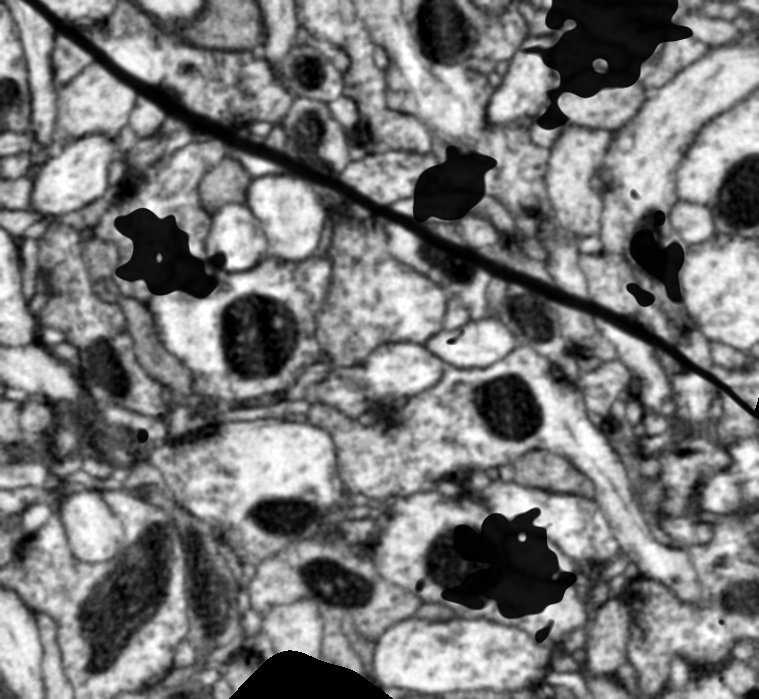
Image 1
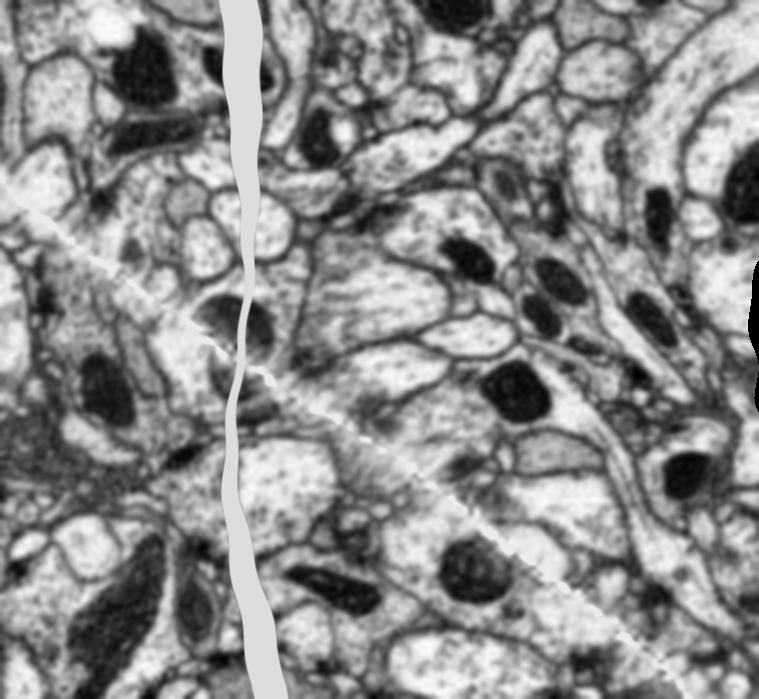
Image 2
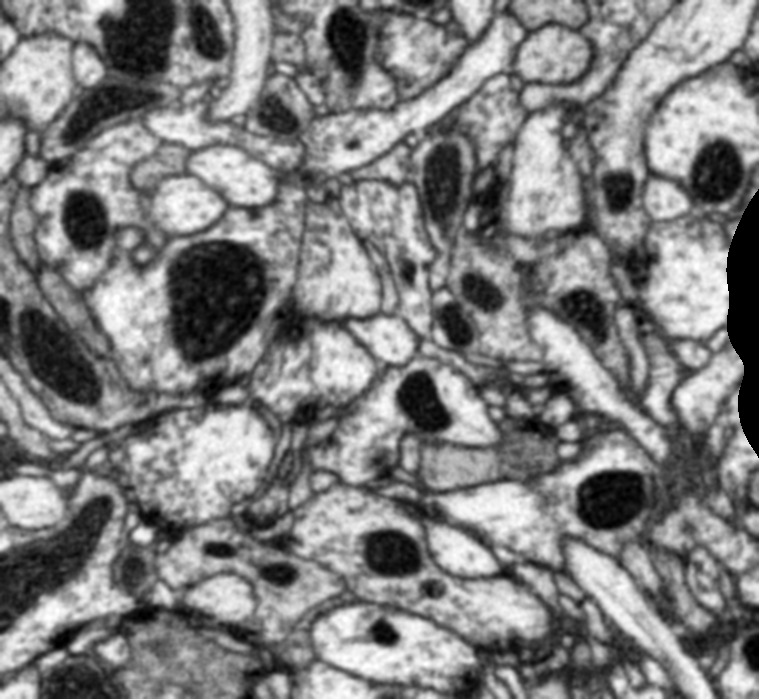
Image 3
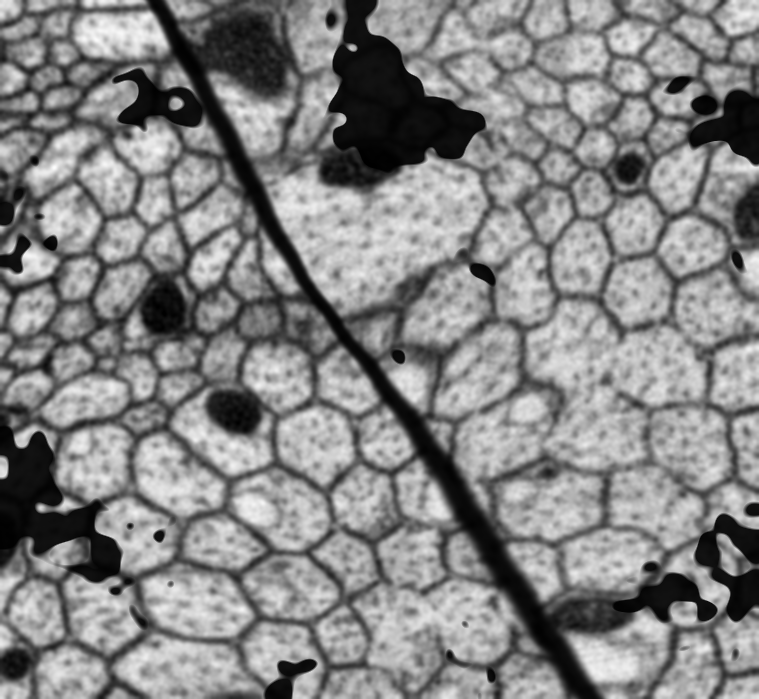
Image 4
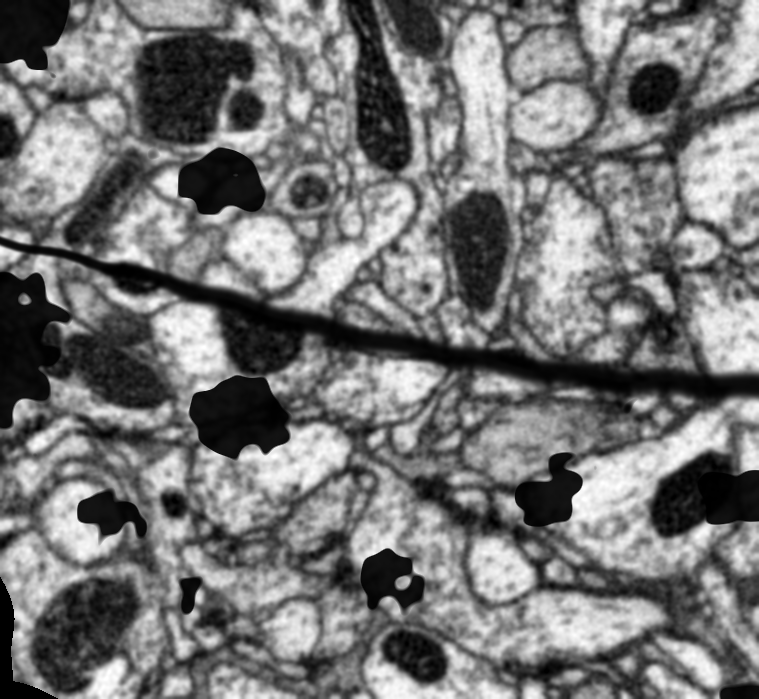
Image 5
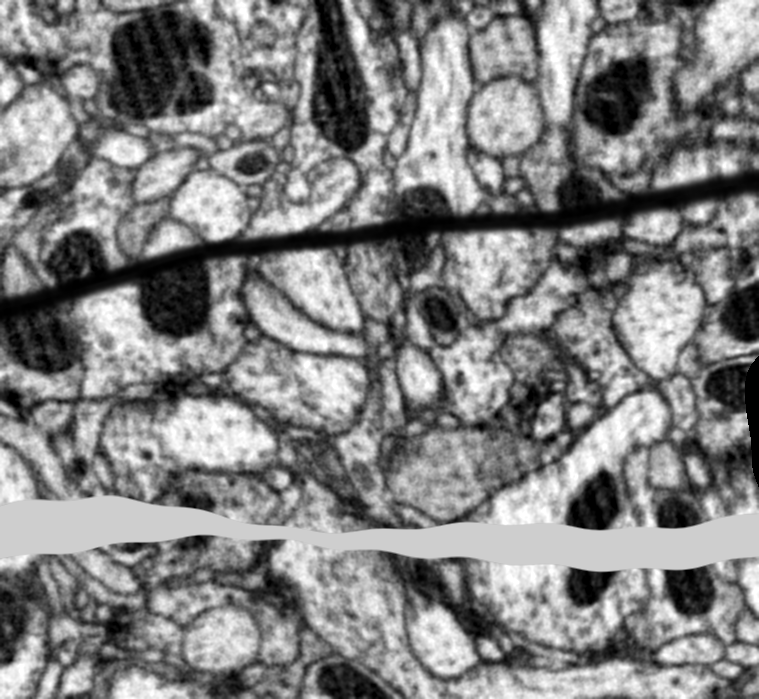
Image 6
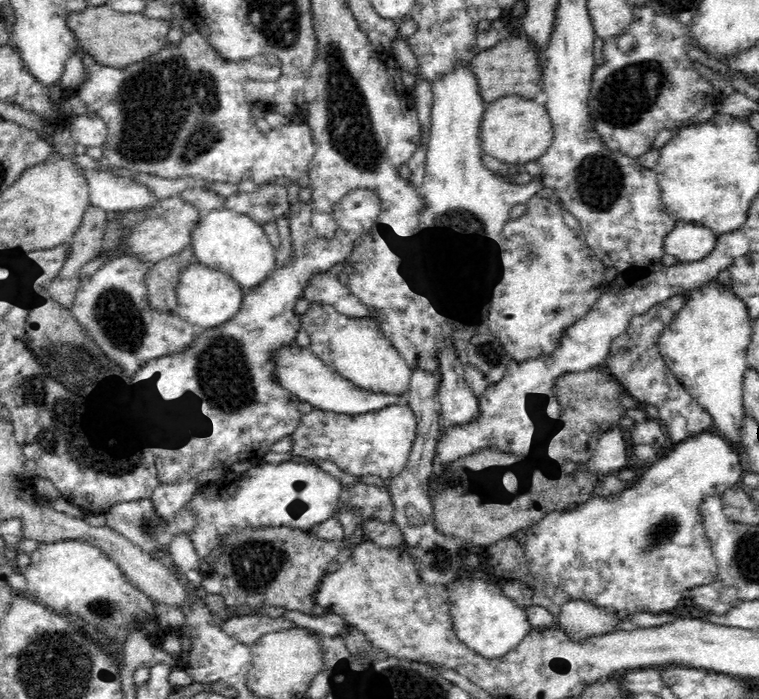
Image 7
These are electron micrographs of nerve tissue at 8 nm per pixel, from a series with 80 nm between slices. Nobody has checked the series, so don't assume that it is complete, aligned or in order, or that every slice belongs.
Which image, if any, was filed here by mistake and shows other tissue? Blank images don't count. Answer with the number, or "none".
4

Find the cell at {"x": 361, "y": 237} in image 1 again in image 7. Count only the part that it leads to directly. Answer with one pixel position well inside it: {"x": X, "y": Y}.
{"x": 357, "y": 349}

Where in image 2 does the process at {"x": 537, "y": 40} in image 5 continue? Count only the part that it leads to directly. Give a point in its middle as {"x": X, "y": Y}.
{"x": 577, "y": 21}

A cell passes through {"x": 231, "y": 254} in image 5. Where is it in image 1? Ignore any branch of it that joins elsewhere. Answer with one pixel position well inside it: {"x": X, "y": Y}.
{"x": 294, "y": 220}

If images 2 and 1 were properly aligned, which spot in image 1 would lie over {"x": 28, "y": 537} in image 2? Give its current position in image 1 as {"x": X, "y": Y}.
{"x": 28, "y": 516}

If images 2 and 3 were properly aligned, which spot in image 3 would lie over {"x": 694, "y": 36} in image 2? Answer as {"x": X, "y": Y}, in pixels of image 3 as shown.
{"x": 659, "y": 27}

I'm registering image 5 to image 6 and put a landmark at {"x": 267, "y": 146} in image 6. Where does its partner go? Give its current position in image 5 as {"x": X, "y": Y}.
{"x": 317, "y": 176}

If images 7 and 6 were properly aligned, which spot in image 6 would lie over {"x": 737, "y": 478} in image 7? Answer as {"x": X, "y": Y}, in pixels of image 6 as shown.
{"x": 662, "y": 436}

